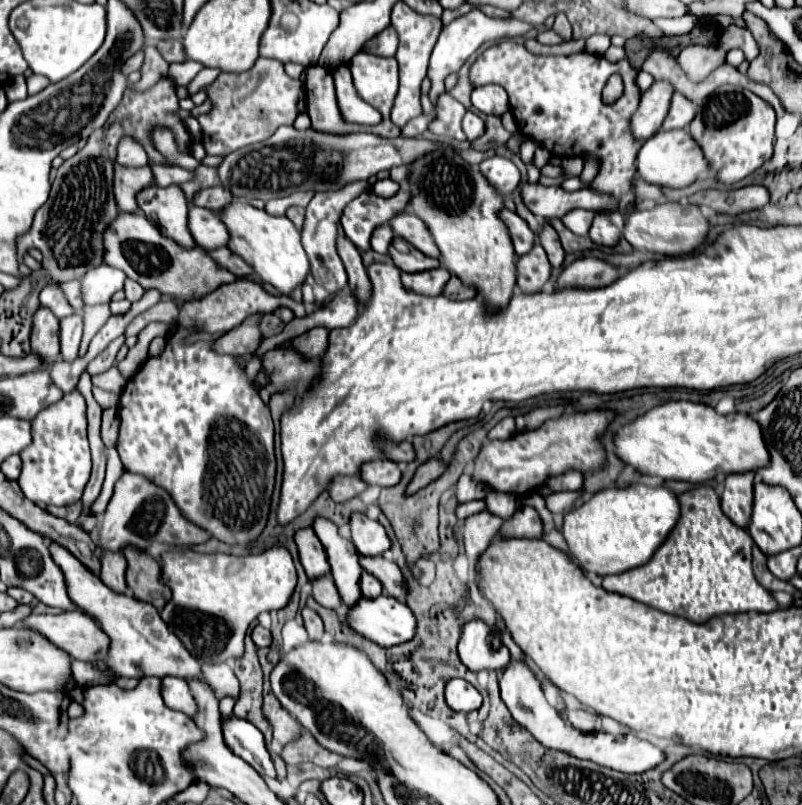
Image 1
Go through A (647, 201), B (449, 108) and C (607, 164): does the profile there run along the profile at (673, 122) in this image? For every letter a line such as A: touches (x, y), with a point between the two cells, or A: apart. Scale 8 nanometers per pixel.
A: apart
B: apart
C: apart

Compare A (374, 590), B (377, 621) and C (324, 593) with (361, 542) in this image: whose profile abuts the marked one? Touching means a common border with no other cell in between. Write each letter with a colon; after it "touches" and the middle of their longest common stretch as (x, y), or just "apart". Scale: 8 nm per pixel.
A: apart
B: apart
C: apart

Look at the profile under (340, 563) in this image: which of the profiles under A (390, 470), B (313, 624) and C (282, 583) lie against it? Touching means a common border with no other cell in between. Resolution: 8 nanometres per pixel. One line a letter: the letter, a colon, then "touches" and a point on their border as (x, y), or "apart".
A: apart
B: apart
C: apart

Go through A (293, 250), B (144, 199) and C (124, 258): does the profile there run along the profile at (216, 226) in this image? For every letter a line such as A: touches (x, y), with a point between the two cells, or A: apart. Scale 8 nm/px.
A: touches (226, 226)
B: touches (189, 226)
C: touches (202, 247)

